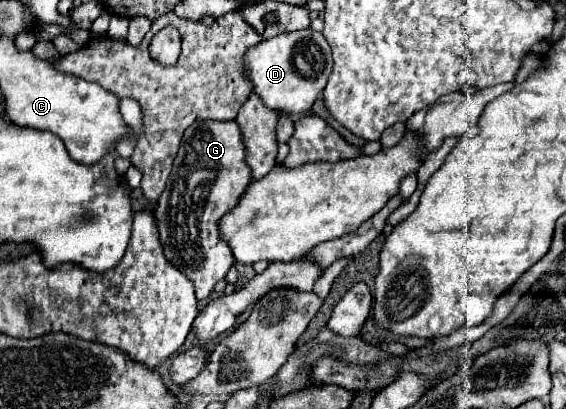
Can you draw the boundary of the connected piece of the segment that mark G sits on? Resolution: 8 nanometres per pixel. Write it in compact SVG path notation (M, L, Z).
M196 121L182 137L180 151L166 189L158 199L156 219L166 257L196 287L196 299L206 299L232 267L230 247L218 237L218 221L230 211L252 181L252 169L246 163L246 145L242 129L232 121Z

